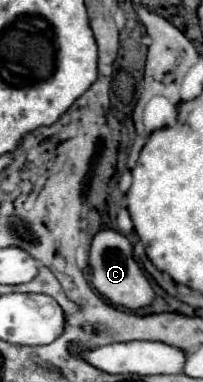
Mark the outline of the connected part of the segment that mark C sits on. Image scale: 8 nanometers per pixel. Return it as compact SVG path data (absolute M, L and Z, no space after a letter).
M101 230L95 234L91 242L89 268L91 268L91 284L97 288L99 294L103 294L115 306L123 306L127 310L139 310L149 306L155 298L149 280L145 278L139 264L133 260L131 242L121 232Z

